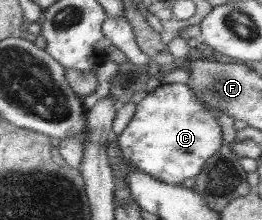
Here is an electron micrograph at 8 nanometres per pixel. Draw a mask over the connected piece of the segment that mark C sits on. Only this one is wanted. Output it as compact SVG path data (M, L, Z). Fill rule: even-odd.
M182 83L161 84L134 105L132 118L117 137L117 148L125 162L134 164L140 171L168 184L180 184L196 176L204 162L222 148L222 129L216 114L196 101L196 95Z

